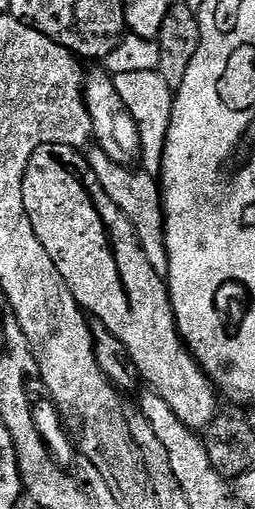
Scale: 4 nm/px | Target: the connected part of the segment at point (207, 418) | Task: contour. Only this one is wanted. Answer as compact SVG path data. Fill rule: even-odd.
M44 144L35 150L35 154L31 154L31 162L27 162L27 170L23 174L23 206L27 210L27 218L31 218L35 238L39 238L39 242L43 246L43 250L47 250L51 262L55 262L63 282L67 282L67 290L71 290L77 305L88 313L96 323L107 326L107 330L111 330L111 334L115 334L115 338L119 338L119 342L123 342L123 346L127 346L127 354L131 354L131 358L135 362L138 377L144 383L146 380L149 383L146 385L156 392L157 396L163 398L171 406L171 410L175 410L175 414L179 414L179 422L183 422L194 430L205 430L219 415L219 409L217 409L219 393L207 373L198 366L197 359L190 354L189 347L181 338L181 331L177 328L177 319L173 316L173 303L169 301L168 283L162 277L157 276L155 270L151 270L151 262L147 262L147 254L143 254L131 222L127 222L123 210L119 210L119 206L115 206L115 202L111 202L111 198L107 198L107 190L103 190L103 186L99 186L99 182L93 177L88 159L82 153L80 156L77 152L80 151L71 144Z

